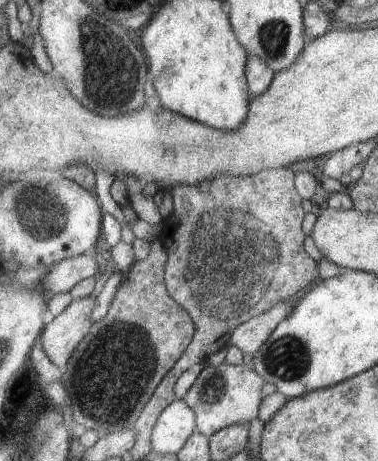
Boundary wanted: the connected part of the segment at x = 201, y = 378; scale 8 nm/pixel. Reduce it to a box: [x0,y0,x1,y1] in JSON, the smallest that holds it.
[184,363,265,438]

